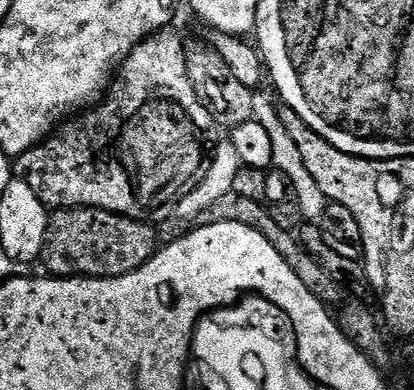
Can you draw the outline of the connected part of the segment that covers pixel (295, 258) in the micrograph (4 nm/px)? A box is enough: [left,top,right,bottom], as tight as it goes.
[195,193,341,304]

